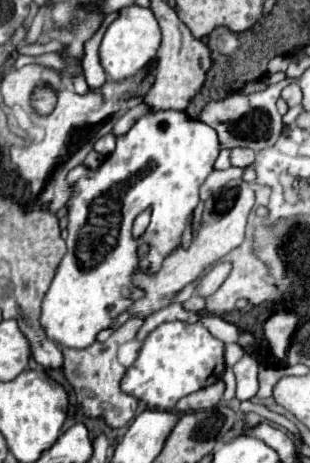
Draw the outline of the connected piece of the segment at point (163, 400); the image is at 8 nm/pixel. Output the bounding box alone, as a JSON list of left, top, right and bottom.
[121,322,223,410]

